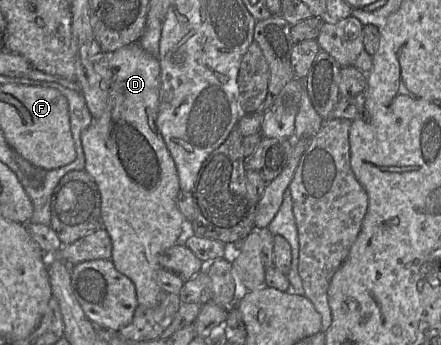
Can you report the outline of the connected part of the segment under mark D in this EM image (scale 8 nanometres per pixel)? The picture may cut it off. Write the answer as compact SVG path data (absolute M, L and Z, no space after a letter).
M134 42L110 54L110 65L113 79L105 111L81 134L85 171L94 179L101 193L103 228L112 240L111 260L115 268L134 283L139 305L154 307L164 293L156 280L156 273L161 268L159 255L177 244L189 221L178 208L180 183L177 168L156 125L161 88L158 58L146 52L139 42Z

